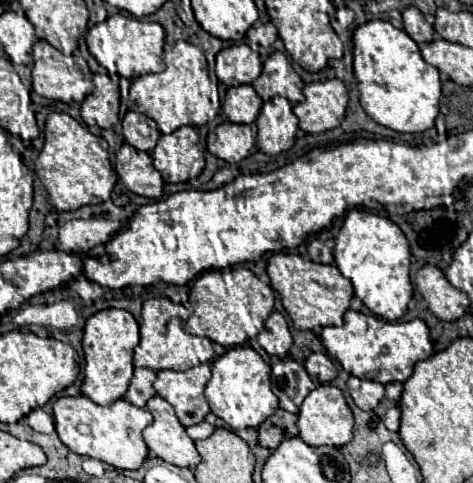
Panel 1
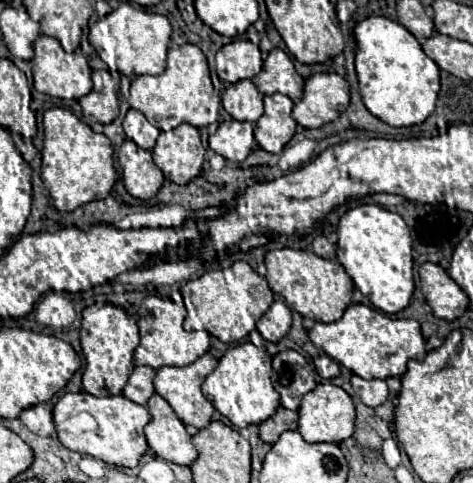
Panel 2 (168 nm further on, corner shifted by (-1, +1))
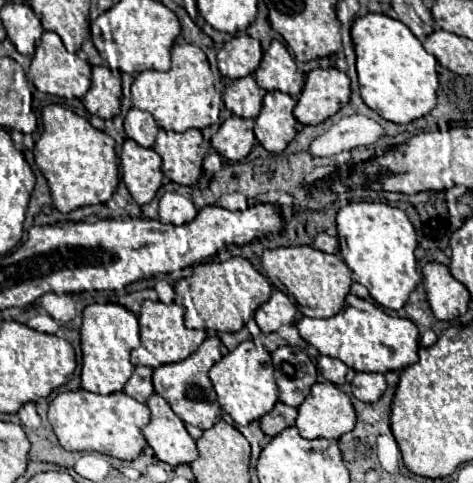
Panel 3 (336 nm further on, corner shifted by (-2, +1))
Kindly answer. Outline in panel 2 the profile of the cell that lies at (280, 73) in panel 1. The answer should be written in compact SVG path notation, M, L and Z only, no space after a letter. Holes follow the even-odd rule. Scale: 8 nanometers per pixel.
M275 48L263 62L263 70L253 78L253 84L261 94L279 92L297 102L303 96L305 80L295 72L291 58L281 48Z

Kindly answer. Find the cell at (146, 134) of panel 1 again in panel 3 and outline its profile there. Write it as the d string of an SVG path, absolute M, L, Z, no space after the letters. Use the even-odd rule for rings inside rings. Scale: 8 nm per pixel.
M130 108L128 116L124 118L124 130L126 130L128 138L136 140L144 148L152 148L156 134L158 134L158 126L156 126L152 114L138 110L138 108Z

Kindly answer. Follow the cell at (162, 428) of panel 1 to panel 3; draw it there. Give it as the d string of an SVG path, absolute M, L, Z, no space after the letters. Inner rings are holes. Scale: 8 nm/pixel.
M152 394L148 398L148 408L152 412L152 420L142 432L146 436L146 442L152 446L154 456L170 466L194 462L198 458L194 440L202 436L202 430L190 424L184 428L184 422L172 412L170 404L158 394Z

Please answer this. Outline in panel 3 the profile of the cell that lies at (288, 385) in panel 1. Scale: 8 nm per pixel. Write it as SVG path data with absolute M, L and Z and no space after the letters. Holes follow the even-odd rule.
M280 346L272 352L278 400L288 406L300 406L316 382L316 366L302 350Z

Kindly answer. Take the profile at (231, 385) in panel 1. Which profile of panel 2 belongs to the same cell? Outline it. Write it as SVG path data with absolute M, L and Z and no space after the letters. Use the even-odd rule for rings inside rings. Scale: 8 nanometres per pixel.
M247 340L225 352L217 368L205 378L203 394L235 428L261 424L279 408L279 394L271 381L272 371L271 356Z

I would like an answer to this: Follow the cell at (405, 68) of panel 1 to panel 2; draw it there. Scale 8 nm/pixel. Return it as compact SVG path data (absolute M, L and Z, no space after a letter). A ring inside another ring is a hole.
M369 16L355 26L355 66L367 110L389 126L417 126L435 110L439 94L439 66L421 50L415 36L383 16Z

